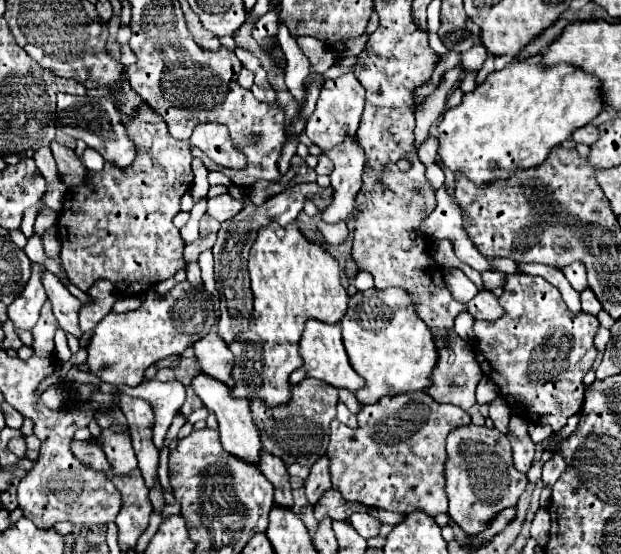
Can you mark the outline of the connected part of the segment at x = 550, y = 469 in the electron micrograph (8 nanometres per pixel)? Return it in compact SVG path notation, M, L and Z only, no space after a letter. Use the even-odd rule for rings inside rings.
M554 454L554 458L550 462L546 462L542 468L542 482L544 484L554 484L560 478L560 474L566 470L566 462L564 462L562 454ZM554 458L558 458L558 460L554 460Z

